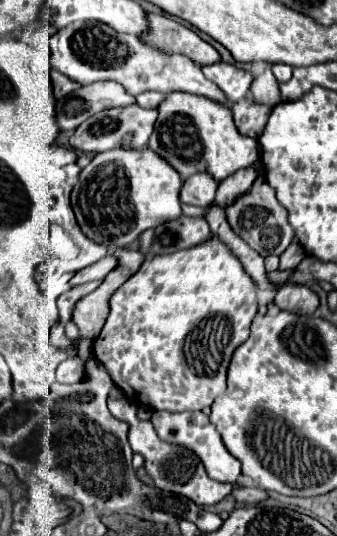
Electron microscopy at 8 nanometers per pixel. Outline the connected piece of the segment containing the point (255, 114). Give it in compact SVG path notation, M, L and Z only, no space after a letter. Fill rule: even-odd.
M244 98L240 104L236 104L236 108L232 108L232 114L234 114L234 122L240 134L258 138L264 130L264 124L268 122L270 108L254 104L252 100Z

